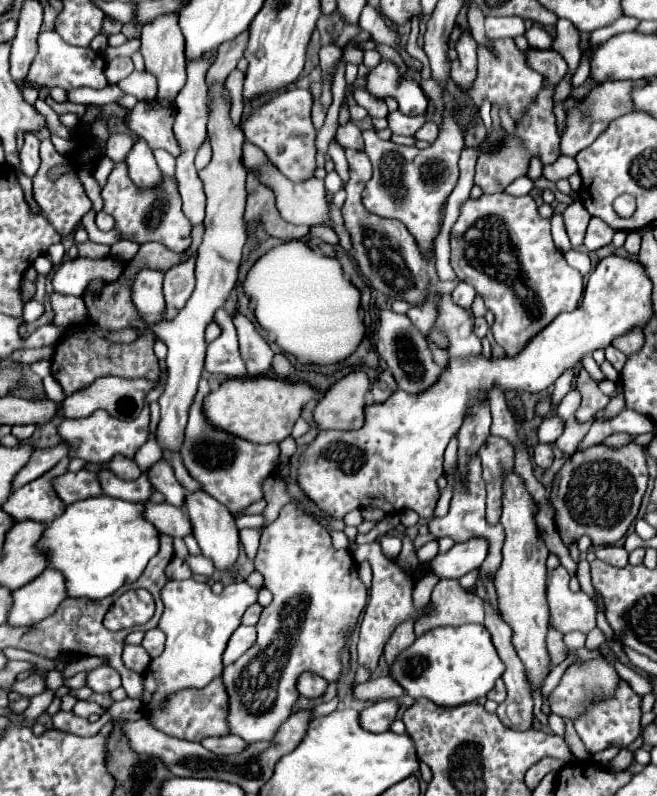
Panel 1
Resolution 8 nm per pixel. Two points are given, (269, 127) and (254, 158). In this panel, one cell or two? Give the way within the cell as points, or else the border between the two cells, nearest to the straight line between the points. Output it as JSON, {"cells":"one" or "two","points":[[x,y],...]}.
{"cells":"two","points":[[246,141],[261,148],[267,155],[268,161],[273,163],[279,169],[279,172],[282,172],[283,176],[286,176],[288,179]]}

